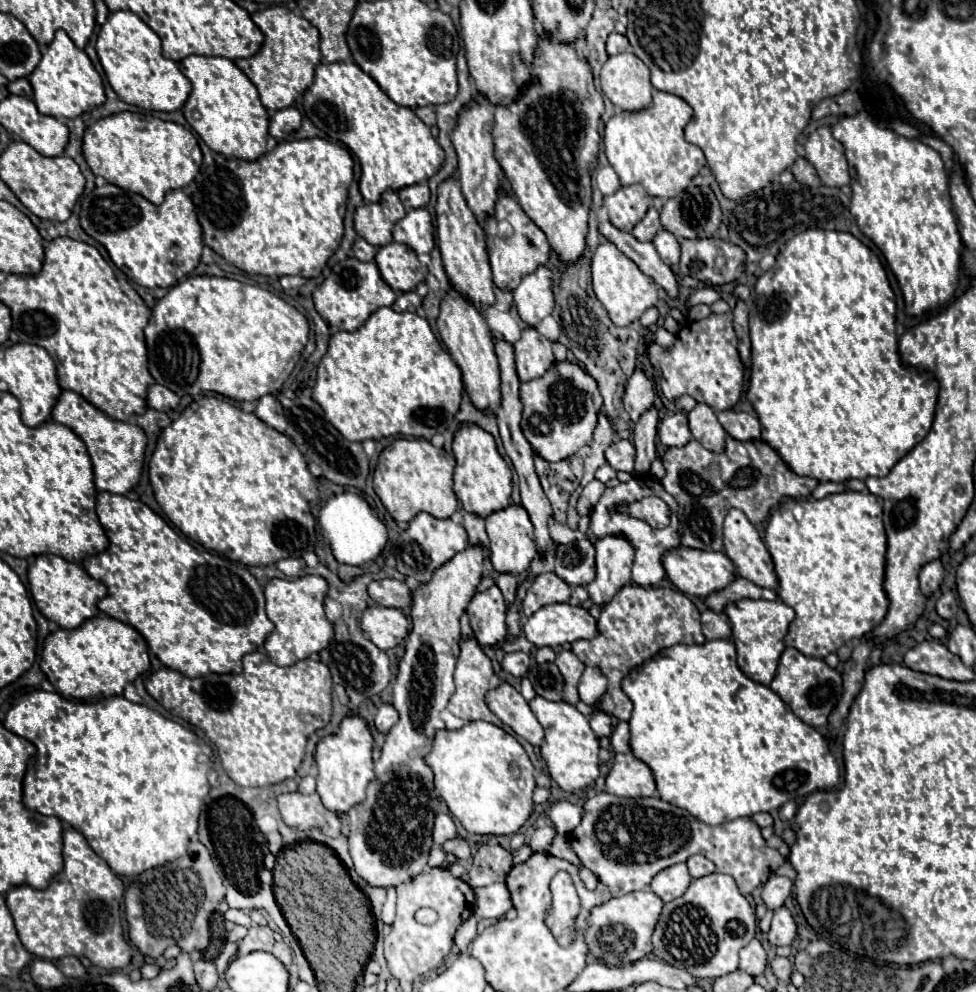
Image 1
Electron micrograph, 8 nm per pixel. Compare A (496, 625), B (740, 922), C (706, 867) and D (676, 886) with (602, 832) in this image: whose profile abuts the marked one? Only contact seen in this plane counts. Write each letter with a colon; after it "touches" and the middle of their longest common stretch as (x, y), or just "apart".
A: apart
B: touches (735, 883)
C: touches (706, 857)
D: touches (665, 868)

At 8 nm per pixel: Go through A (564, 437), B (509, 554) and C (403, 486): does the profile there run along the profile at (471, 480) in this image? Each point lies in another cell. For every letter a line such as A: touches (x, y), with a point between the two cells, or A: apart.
A: apart
B: touches (497, 509)
C: touches (452, 478)

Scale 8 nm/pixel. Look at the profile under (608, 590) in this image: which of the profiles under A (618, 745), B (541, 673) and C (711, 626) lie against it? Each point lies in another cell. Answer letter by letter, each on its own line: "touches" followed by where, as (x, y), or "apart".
A: apart
B: apart
C: apart

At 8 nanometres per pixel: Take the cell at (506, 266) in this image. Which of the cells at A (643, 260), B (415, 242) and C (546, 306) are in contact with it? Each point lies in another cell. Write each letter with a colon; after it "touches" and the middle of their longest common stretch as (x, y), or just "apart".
A: apart
B: apart
C: touches (528, 274)

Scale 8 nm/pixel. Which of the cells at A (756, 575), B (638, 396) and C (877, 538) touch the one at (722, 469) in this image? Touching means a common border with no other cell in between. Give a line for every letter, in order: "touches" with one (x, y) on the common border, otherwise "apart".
A: touches (724, 520)
B: apart
C: touches (780, 504)

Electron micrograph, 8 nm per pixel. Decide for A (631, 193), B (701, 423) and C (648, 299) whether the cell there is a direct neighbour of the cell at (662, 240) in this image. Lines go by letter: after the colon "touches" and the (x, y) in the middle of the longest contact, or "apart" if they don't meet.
A: apart
B: apart
C: apart

